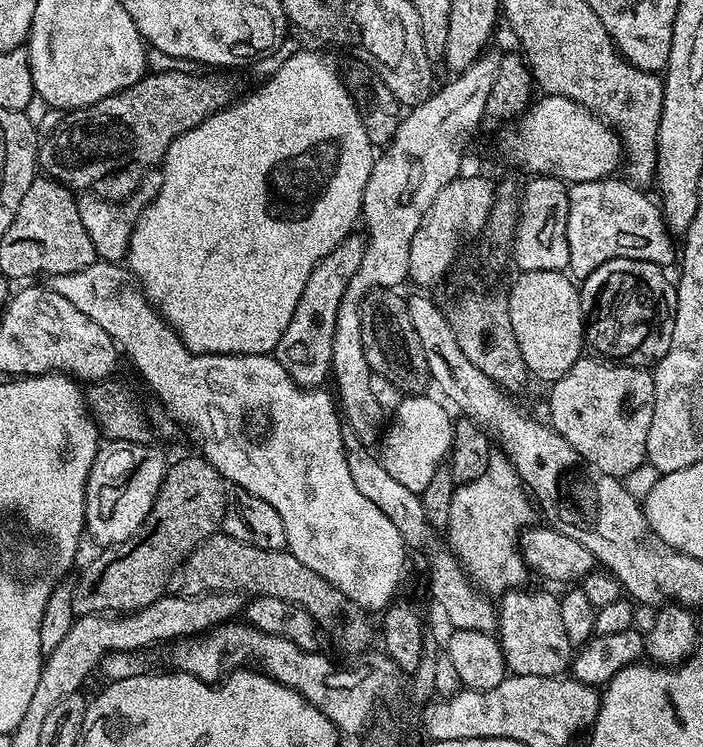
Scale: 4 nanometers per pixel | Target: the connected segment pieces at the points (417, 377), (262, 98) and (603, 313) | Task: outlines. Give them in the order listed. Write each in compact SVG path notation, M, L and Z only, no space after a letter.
M375 288L364 295L360 307L362 350L366 350L366 362L379 379L389 380L401 393L420 394L430 384L426 354L422 354L422 342L414 334L407 299L400 294L395 288Z
M301 50L261 84L264 85L257 92L250 93L245 100L237 99L231 106L206 118L206 122L194 126L194 130L186 130L174 138L174 142L170 142L162 161L164 180L159 181L158 194L142 210L130 238L127 267L153 308L192 352L227 356L266 356L275 353L282 334L286 334L286 326L290 326L290 318L294 318L294 306L298 306L298 298L302 298L302 290L306 290L306 278L310 278L314 266L318 266L318 262L326 258L330 250L339 246L347 236L353 235L355 228L352 227L355 224L357 227L362 216L362 198L366 194L366 182L370 182L374 146L370 138L366 138L366 126L362 126L358 106L338 75L338 68L316 52Z
M634 258L602 262L579 285L584 339L597 357L608 362L651 369L670 350L676 321L676 285L663 267Z

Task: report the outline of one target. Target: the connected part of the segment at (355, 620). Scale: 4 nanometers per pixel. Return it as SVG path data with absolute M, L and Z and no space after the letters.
M217 534L206 538L206 542L202 542L188 555L188 559L180 565L170 584L177 593L186 596L202 596L205 592L234 592L237 594L249 592L249 597L252 598L258 596L282 598L286 602L305 608L316 623L317 629L323 635L325 632L332 639L333 646L338 651L345 652L345 657L355 658L369 651L371 645L368 644L372 640L372 624L368 621L371 620L369 613L359 608L354 602L350 602L350 598L346 598L346 594L342 594L342 590L330 586L330 582L326 582L326 578L314 574L314 570L310 570L310 566L302 566L302 562L298 562L298 558L294 558L292 553L287 550L283 552L262 550L258 546L242 542L236 536Z

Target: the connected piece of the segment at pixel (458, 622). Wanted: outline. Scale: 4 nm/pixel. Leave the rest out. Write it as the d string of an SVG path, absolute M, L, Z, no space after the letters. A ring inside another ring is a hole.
M345 431L346 466L350 466L350 478L354 478L354 486L358 486L358 491L365 498L370 498L370 502L374 502L374 506L378 506L378 510L382 510L382 514L390 518L390 522L394 522L394 527L398 529L398 534L402 534L409 549L424 548L430 572L428 588L432 591L437 606L444 611L445 618L452 623L451 627L491 633L498 624L498 612L493 601L473 584L447 543L441 537L440 540L436 537L437 529L430 522L426 522L426 510L422 510L419 495L414 490L406 490L402 482L395 480L386 471L386 466L382 466L379 455L373 449L371 452L359 439L363 440L355 431Z

